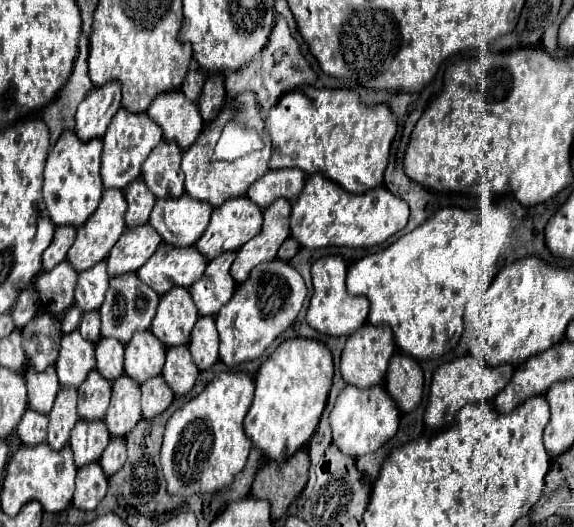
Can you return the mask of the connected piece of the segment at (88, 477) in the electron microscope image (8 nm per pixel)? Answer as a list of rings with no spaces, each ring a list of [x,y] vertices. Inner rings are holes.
[[[89,463],[77,471],[77,487],[73,505],[83,511],[93,511],[107,493],[107,477],[99,463]]]

